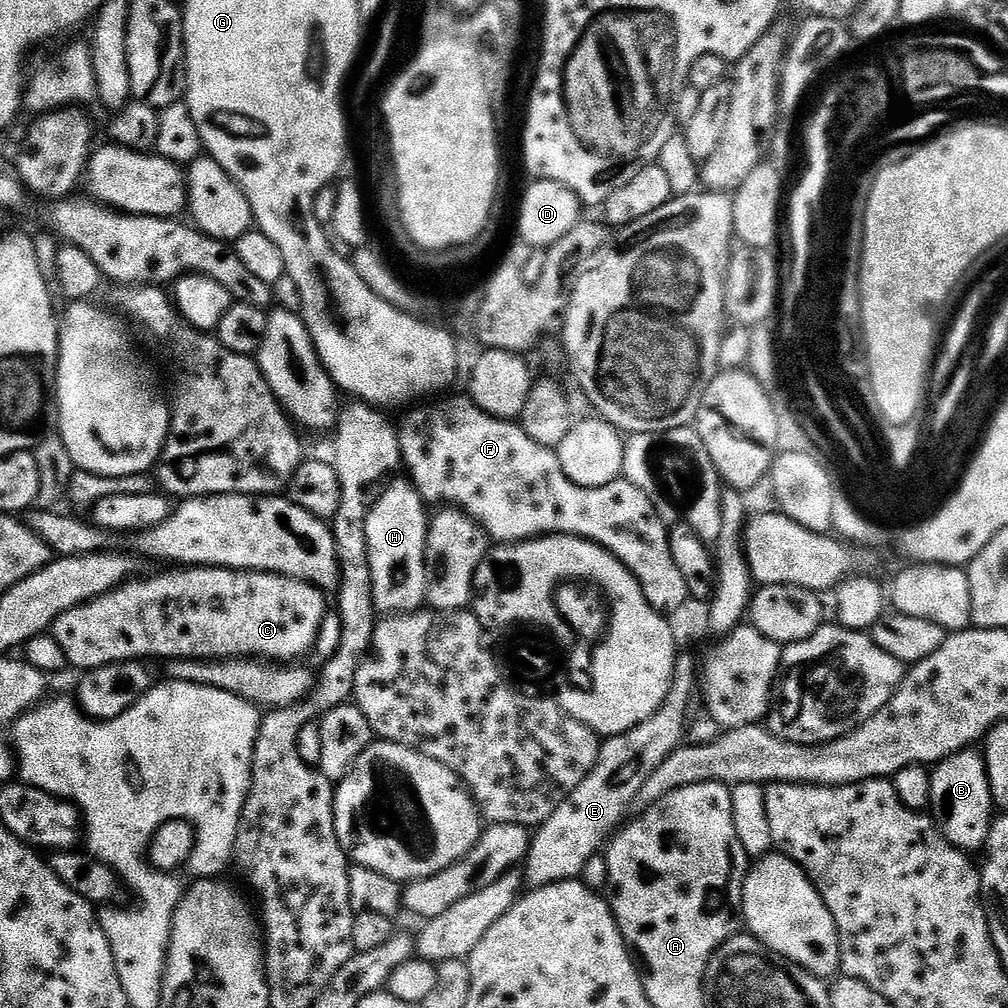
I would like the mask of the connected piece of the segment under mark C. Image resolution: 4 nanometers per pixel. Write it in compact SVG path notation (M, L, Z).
M172 566L167 569L169 572L160 572L157 576L148 576L145 580L133 578L126 584L115 588L113 592L102 594L74 610L66 610L56 619L51 626L50 635L66 650L66 658L69 665L74 669L87 670L89 668L101 668L107 664L120 664L124 660L147 661L148 656L161 656L161 661L170 660L239 660L241 658L263 658L268 662L296 662L299 656L304 656L313 651L316 647L319 628L330 612L330 604L326 601L325 593L321 592L313 584L307 584L301 580L295 580L289 576L280 576L277 572L238 572L234 568L198 568L195 566Z

